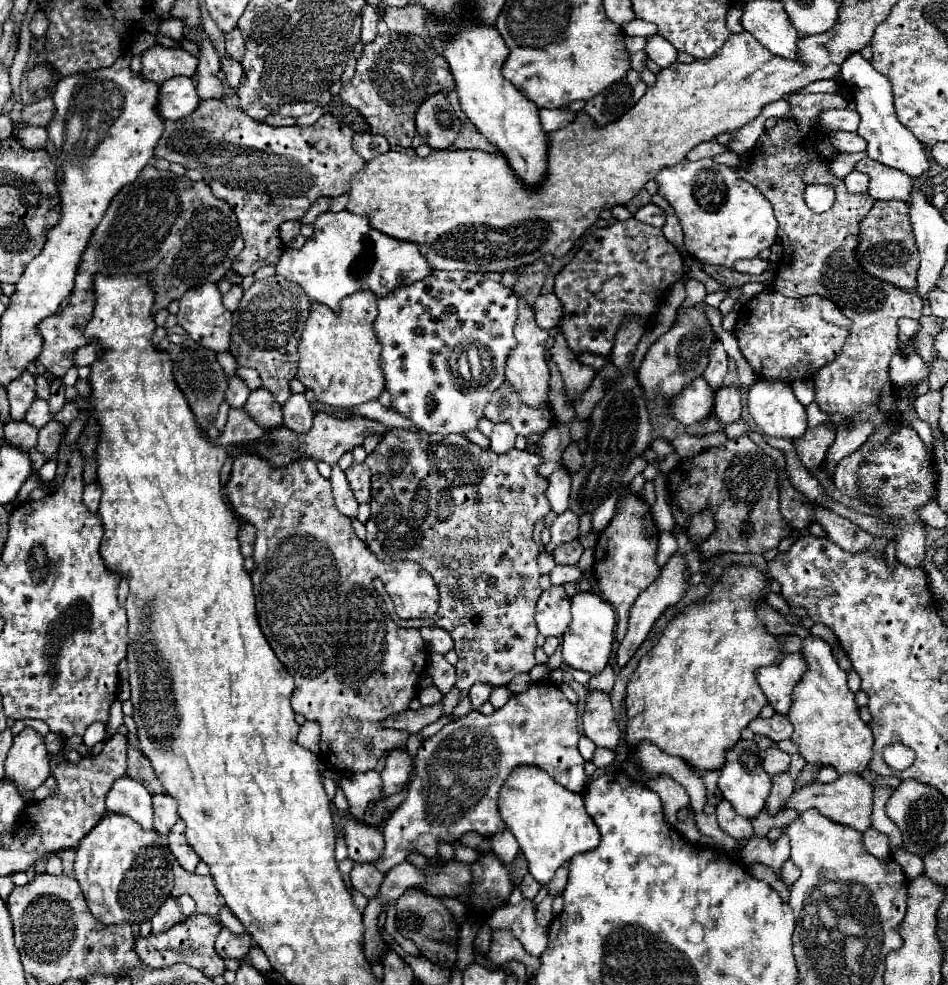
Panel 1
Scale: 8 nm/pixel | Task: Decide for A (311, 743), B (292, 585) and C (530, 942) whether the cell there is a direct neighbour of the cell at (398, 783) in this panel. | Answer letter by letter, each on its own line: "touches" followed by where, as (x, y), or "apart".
A: apart
B: touches (397, 747)
C: apart

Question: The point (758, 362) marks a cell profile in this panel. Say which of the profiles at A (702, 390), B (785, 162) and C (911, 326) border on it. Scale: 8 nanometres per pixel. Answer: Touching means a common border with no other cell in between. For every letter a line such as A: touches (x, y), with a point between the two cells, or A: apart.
A: apart
B: touches (835, 305)
C: apart

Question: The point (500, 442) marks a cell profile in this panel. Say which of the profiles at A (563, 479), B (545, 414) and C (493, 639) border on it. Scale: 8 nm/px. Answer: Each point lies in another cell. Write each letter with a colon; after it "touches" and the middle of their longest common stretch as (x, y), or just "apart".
A: apart
B: touches (509, 425)
C: touches (500, 453)

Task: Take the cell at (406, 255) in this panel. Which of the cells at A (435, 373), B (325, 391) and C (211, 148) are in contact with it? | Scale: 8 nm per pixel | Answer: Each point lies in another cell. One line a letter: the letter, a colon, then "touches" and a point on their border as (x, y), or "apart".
A: touches (406, 284)
B: touches (343, 298)
C: touches (281, 256)

